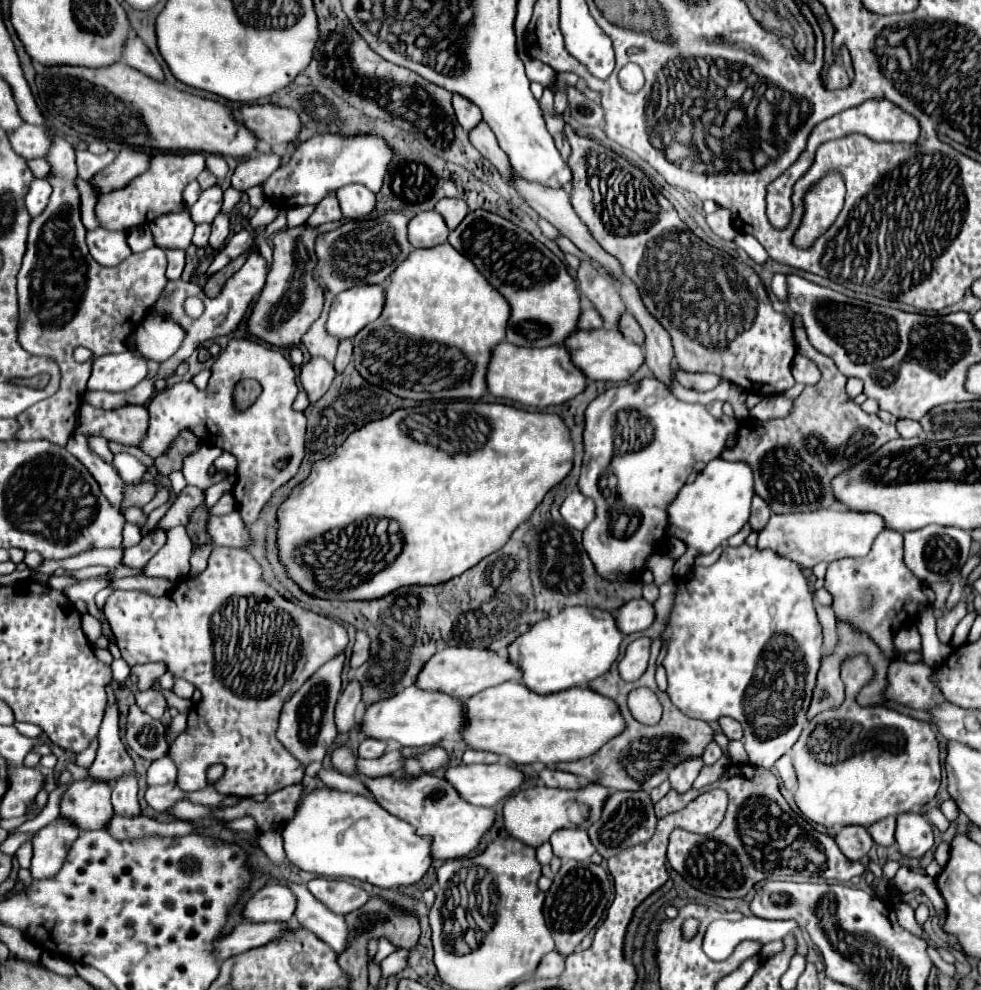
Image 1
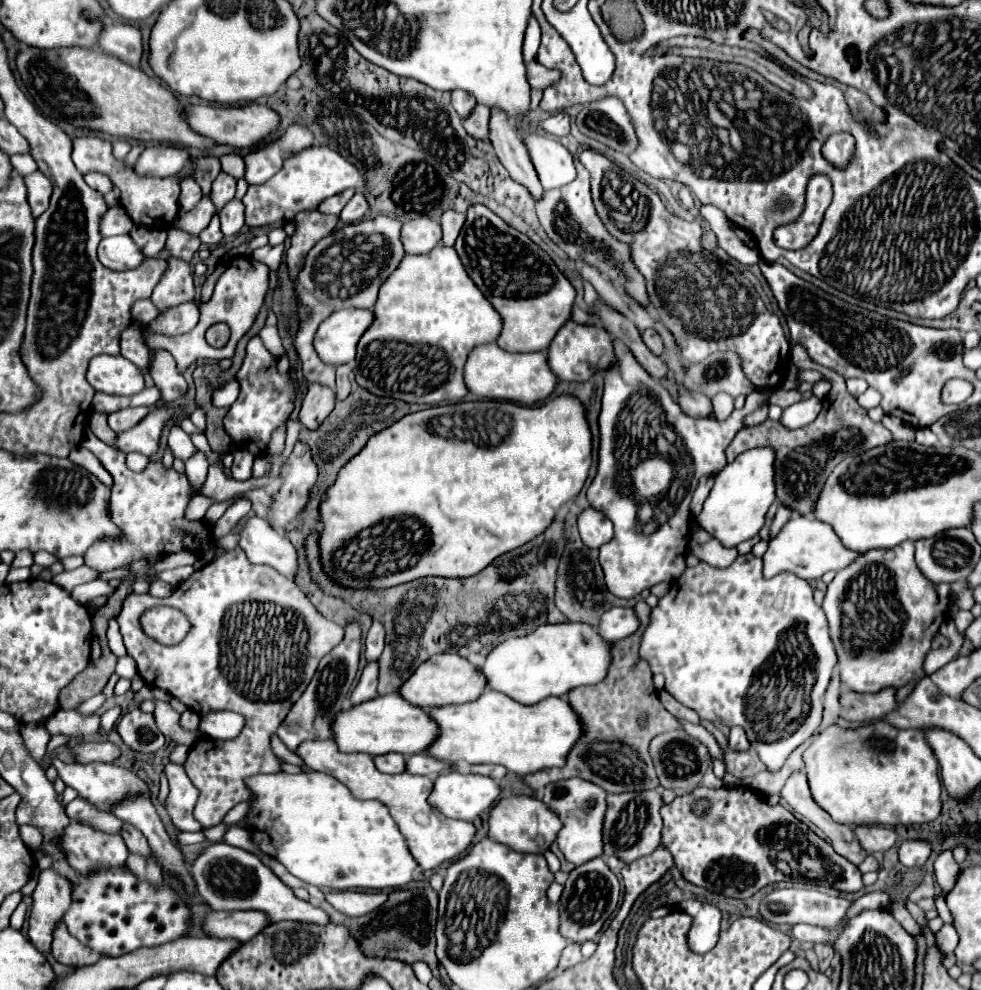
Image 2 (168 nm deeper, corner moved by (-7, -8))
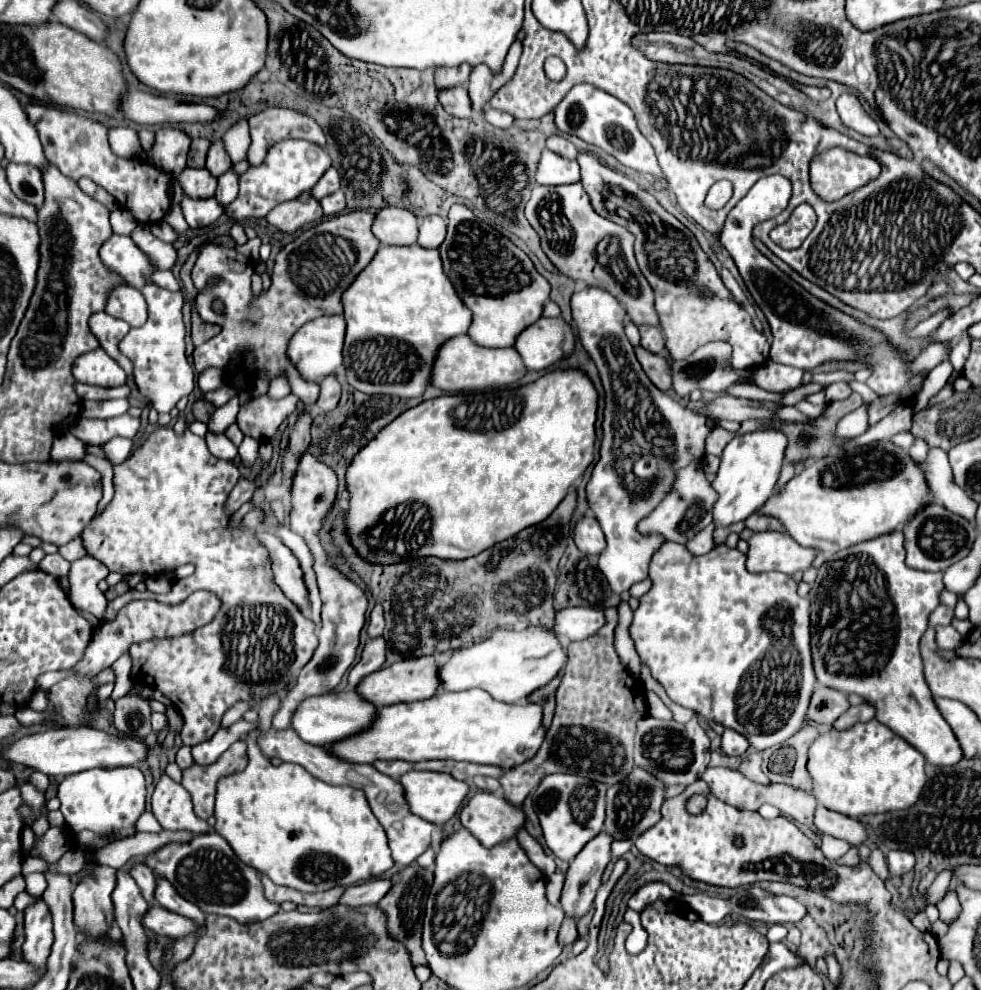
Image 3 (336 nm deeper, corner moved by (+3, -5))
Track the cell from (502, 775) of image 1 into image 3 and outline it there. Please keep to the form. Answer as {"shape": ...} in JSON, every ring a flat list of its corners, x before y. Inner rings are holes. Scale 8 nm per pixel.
{"shape":[[412,770,404,776,400,776,398,782,400,782,400,786,406,794,406,802,410,806,410,812,437,826,437,831,432,836,432,844,438,850,443,838,443,824,448,822,458,812,458,808,462,806,466,794,468,794,468,784,454,780,452,776,446,776,446,774,440,774,440,772,418,772,418,770]]}

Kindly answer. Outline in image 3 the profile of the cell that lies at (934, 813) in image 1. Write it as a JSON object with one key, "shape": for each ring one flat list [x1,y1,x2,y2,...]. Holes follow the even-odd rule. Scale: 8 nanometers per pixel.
{"shape":[[950,890,942,900,942,904,938,904,938,910,940,910,940,920,946,924,952,924,960,914,960,902,956,898,956,892]]}

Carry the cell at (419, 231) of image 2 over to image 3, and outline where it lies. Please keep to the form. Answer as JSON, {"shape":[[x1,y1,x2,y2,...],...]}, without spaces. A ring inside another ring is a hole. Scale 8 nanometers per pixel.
{"shape":[[380,208,372,222,372,234,384,246,410,246,418,238,418,218,404,208]]}

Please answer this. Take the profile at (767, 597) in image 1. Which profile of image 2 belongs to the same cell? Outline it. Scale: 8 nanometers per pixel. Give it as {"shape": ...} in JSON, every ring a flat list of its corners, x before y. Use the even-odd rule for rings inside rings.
{"shape":[[752,553,738,555,736,561,726,569,716,569,716,567,710,567,708,563,698,563,696,567,688,567,684,571,684,575,670,585,670,591,652,609,650,625,644,631,642,645,640,645,640,659,646,659,650,663,650,667,656,667,656,673,662,673,666,677,666,691,670,695,674,695,682,705,694,709,700,715,702,721,722,723,722,725,728,725,728,727,740,725,746,731,750,745,756,749,760,761,766,765,768,771,778,771,784,765,784,761,788,759,788,755,818,731,820,721,822,721,824,691,830,683,834,665,838,661,836,651,834,651,834,643,828,635,828,623,826,623,824,611,814,603,812,587,808,585,808,581,804,581,798,575,792,575,788,571,778,573,772,579,764,579,762,559,754,557]]}

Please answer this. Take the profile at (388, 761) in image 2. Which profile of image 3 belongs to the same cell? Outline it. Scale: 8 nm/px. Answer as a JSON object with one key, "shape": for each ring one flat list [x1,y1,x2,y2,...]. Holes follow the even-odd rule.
{"shape":[[378,760,378,762,374,762,374,768,378,772,382,772,382,774,390,776,390,778,400,778,402,774,414,770,414,764,412,762,402,762,402,760,394,760,394,762,382,762,382,760]]}

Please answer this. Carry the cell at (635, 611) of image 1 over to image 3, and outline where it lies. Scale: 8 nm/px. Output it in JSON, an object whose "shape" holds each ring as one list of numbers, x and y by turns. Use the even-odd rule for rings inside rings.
{"shape":[[570,606,570,608,556,612,552,632,558,638,566,638,570,642,572,640,586,640,594,632,598,632,598,628,602,628,602,624,604,624,602,610]]}

